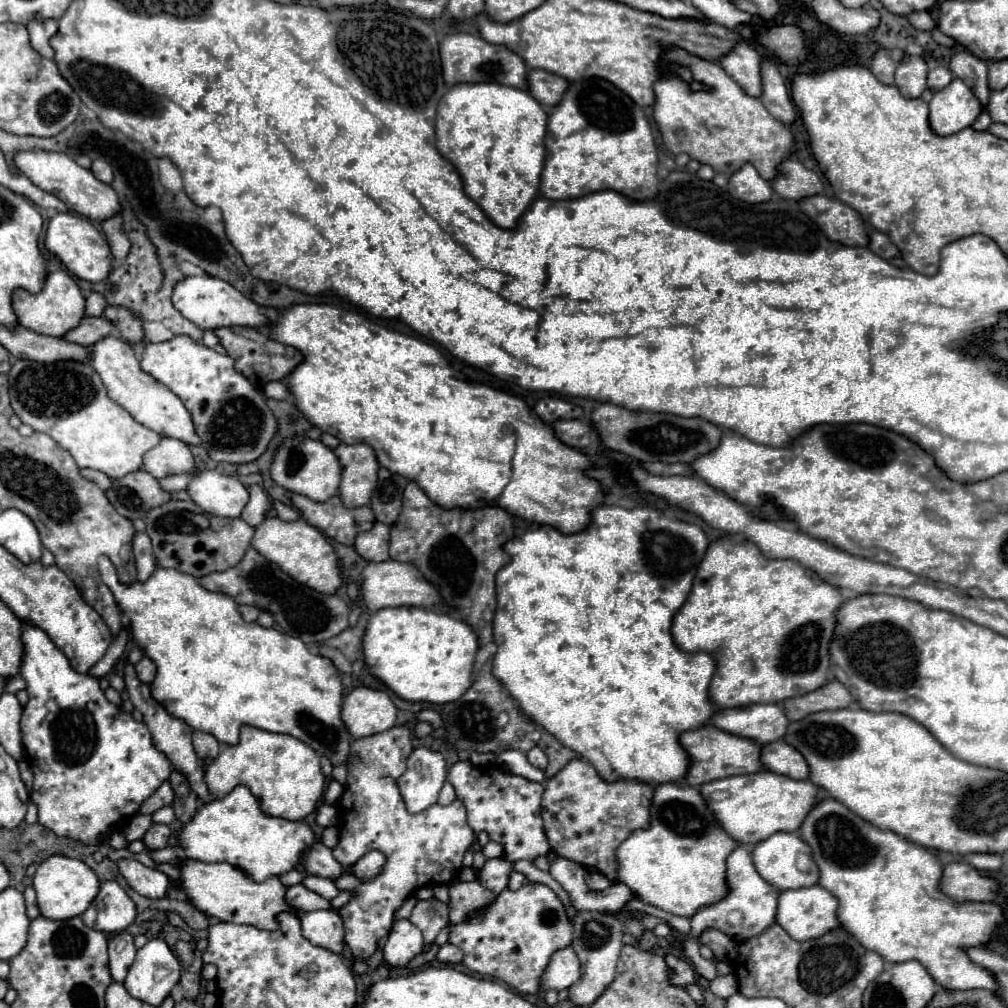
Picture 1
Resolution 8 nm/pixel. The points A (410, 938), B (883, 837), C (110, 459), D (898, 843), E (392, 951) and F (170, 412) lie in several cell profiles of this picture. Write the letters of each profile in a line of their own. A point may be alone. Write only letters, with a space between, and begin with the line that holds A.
A E
B D
C
F

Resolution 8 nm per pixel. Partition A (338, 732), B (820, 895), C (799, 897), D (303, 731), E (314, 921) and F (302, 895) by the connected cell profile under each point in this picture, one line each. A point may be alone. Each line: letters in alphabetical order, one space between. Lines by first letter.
A D
B C
E
F

